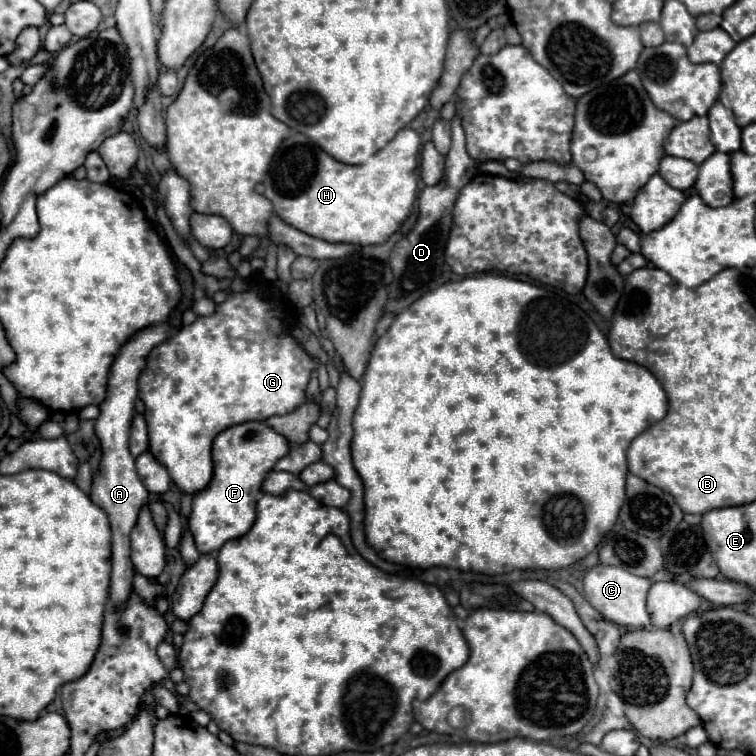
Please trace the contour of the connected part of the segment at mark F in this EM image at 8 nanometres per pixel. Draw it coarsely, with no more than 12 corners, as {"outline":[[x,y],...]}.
{"outline":[[263,422],[213,440],[213,478],[193,494],[201,554],[241,538],[289,442]]}

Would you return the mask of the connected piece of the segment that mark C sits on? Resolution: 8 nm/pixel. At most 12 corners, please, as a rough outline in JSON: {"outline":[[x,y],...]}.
{"outline":[[591,568],[587,602],[603,618],[649,628],[649,578],[623,568]]}

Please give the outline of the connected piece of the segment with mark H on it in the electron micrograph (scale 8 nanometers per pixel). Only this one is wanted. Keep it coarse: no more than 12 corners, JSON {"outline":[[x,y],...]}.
{"outline":[[413,128],[365,164],[307,136],[277,150],[265,196],[293,228],[383,244],[417,196]]}

